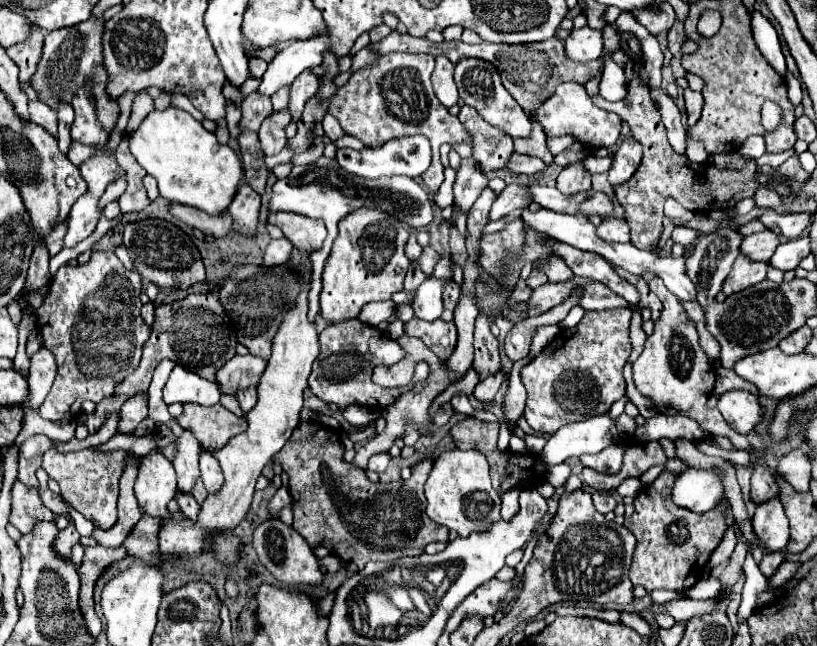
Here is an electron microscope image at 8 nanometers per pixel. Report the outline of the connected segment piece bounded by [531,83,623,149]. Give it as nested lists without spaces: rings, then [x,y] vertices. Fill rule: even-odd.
[[[561,83],[557,85],[555,93],[545,99],[537,109],[531,111],[531,117],[535,117],[543,131],[547,133],[547,137],[555,137],[555,135],[573,135],[579,143],[587,145],[587,147],[611,147],[617,143],[619,133],[621,133],[621,117],[617,113],[599,109],[597,105],[593,105],[591,97],[587,95],[585,87],[581,83]]]

